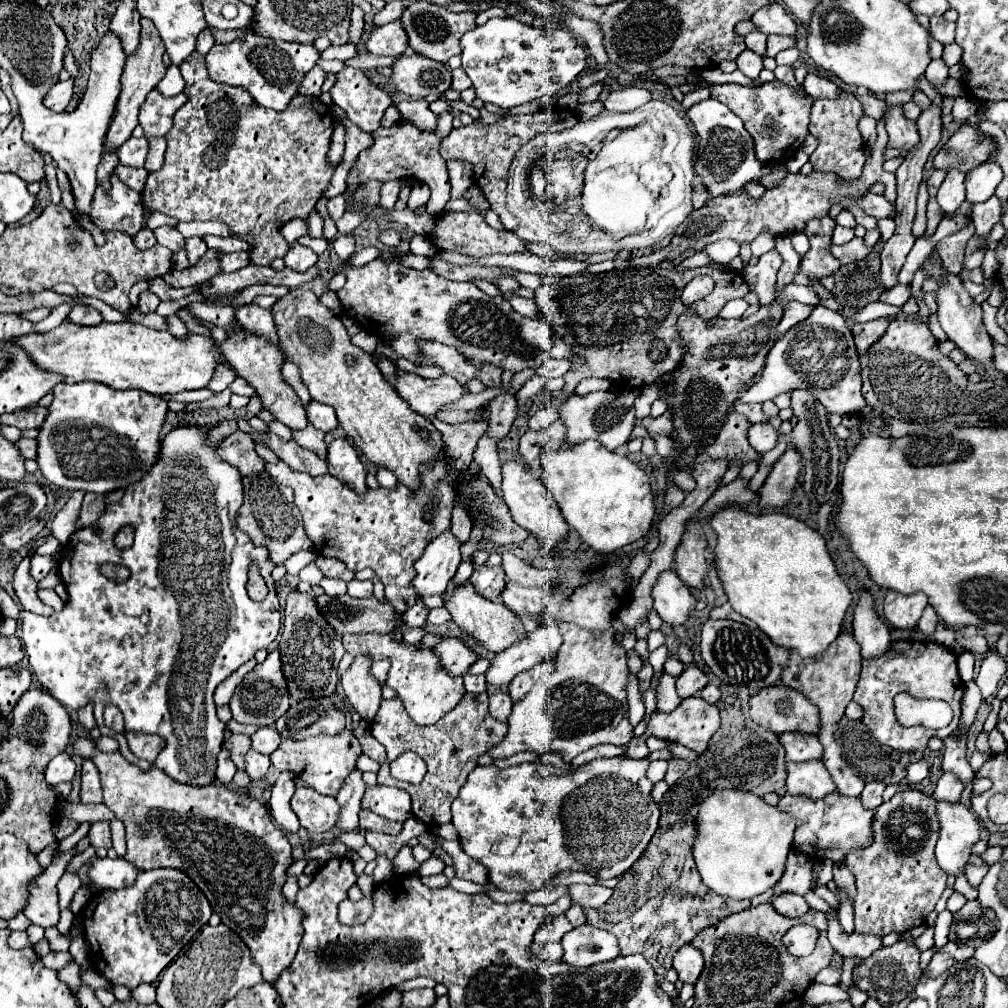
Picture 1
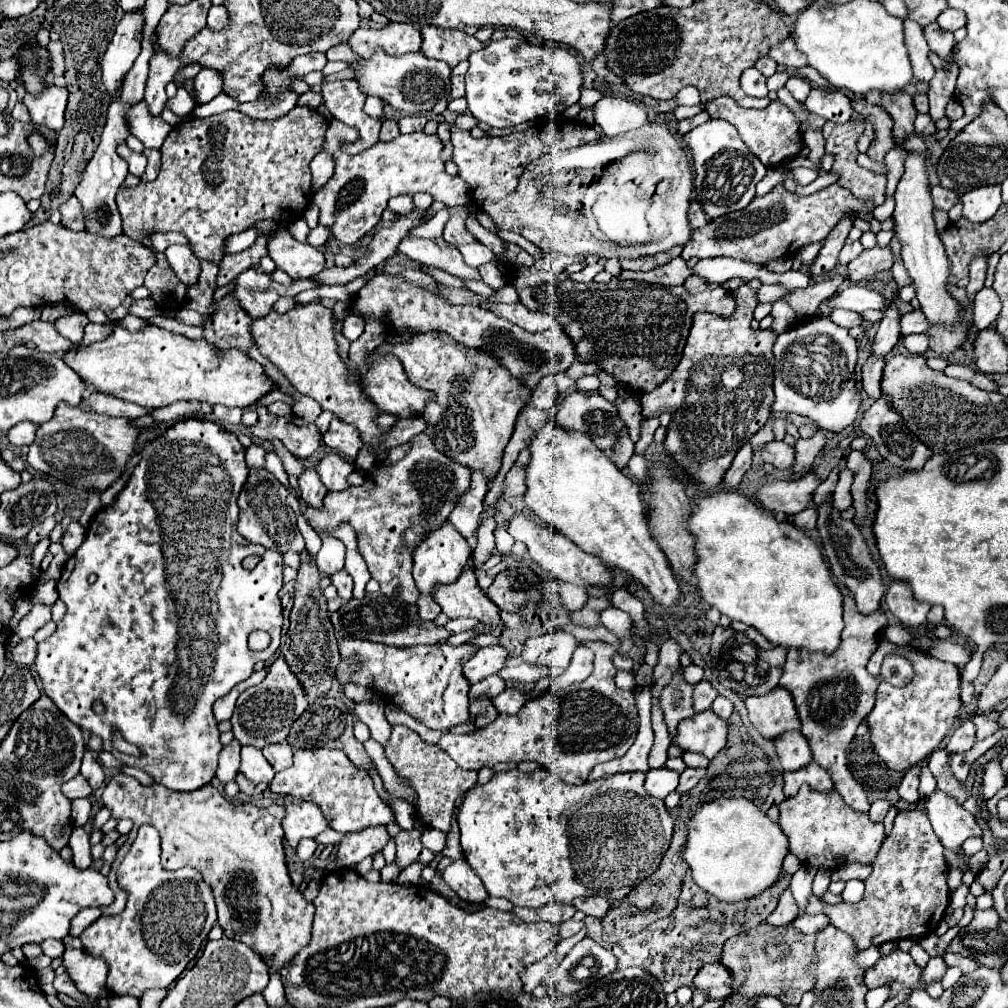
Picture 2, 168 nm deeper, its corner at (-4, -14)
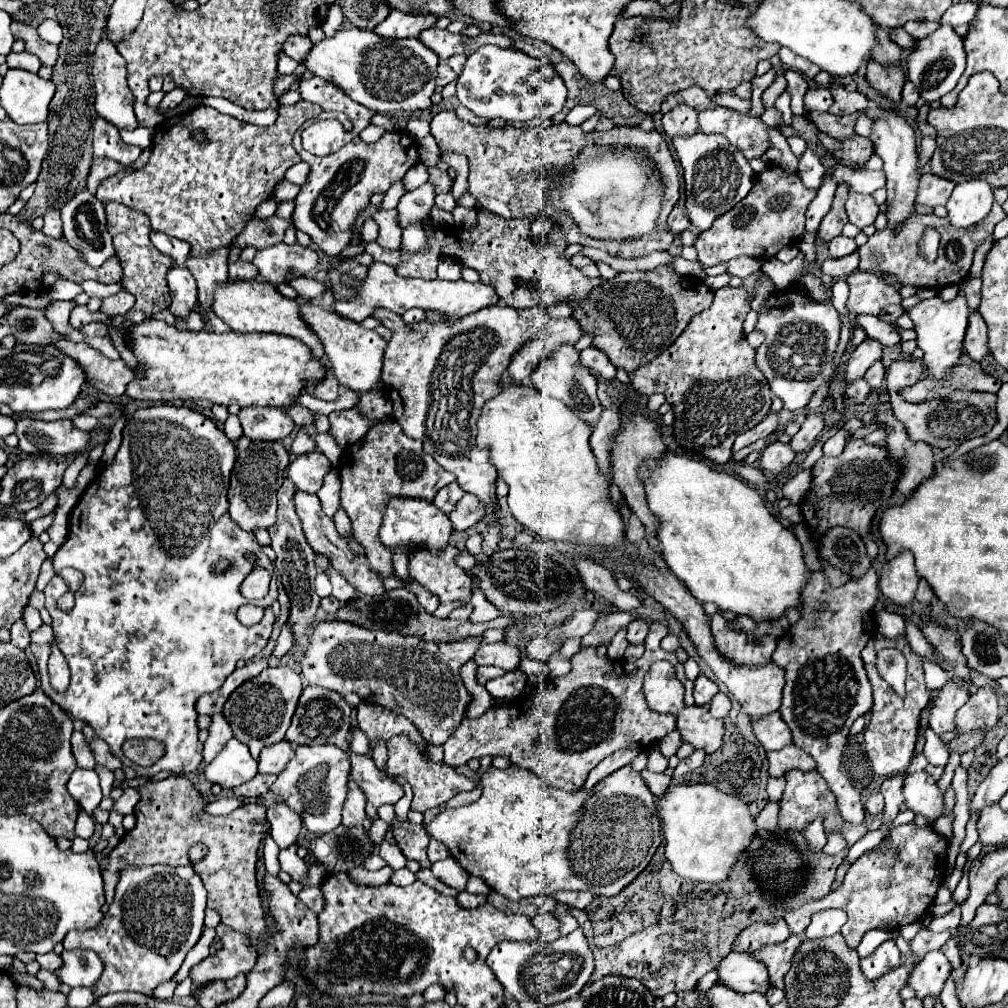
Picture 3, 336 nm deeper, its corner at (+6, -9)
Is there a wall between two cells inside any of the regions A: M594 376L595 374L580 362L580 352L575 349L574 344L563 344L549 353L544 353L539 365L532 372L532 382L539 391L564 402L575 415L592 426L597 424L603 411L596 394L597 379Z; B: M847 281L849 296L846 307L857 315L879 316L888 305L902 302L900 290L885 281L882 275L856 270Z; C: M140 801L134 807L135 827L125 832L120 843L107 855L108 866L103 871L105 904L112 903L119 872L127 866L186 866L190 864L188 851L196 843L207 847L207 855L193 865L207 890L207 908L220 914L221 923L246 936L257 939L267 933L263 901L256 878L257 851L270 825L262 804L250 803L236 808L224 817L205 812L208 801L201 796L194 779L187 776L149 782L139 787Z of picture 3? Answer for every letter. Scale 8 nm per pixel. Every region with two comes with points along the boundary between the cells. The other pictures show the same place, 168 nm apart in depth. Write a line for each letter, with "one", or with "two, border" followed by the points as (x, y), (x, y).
A: one
B: one
C: one

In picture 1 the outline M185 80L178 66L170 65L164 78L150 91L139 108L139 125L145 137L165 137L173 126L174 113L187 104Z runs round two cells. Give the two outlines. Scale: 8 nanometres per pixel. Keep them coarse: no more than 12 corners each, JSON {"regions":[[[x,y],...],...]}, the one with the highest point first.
{"regions":[[[170,65],[156,89],[166,97],[183,93],[185,80]],[[150,91],[139,108],[145,137],[165,137],[186,93]]]}

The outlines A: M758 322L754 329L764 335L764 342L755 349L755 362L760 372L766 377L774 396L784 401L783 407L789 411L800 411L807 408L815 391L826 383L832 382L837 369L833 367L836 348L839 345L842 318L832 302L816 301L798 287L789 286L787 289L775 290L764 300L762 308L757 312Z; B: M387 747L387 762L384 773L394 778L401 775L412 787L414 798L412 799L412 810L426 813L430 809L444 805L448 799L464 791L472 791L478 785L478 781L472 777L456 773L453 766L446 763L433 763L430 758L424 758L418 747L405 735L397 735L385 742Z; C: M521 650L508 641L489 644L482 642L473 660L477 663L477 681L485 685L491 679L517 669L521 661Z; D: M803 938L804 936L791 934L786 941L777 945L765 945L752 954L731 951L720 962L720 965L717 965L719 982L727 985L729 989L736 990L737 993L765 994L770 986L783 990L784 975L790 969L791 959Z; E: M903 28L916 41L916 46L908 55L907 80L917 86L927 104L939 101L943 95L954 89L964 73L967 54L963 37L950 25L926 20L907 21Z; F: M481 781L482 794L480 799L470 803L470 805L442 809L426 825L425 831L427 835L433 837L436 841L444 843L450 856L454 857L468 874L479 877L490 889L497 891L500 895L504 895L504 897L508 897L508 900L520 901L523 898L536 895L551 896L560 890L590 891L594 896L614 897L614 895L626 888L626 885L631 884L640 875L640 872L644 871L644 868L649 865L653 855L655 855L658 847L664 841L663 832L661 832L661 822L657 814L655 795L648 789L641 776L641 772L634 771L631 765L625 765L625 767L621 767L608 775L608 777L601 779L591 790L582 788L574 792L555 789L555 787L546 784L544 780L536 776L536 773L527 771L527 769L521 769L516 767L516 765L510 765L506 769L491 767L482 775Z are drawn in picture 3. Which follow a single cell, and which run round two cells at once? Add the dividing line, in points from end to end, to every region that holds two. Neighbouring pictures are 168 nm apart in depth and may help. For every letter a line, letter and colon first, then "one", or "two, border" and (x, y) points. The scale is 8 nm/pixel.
A: one
B: one
C: two, border (478, 666), (498, 666), (507, 671)
D: two, border (750, 954), (766, 967), (771, 985)
E: two, border (940, 24), (932, 32), (916, 41)
F: one

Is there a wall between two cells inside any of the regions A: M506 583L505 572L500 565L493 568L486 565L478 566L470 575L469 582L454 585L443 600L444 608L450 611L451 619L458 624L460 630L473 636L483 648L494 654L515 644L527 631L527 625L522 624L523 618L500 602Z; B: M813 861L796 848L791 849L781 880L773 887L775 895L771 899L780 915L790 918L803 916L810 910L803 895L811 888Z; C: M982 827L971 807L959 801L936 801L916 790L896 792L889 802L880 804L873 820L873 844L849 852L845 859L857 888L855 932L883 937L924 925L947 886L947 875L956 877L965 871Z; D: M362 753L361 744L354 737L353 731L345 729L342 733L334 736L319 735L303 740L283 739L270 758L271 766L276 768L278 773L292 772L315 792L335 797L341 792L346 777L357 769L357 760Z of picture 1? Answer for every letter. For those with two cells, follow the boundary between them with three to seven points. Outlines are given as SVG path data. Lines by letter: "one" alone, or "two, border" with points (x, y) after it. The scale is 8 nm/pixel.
A: two, border (469, 582), (480, 594), (492, 601), (499, 602)
B: two, border (775, 895), (787, 892), (802, 895)
C: two, border (937, 801), (934, 811), (938, 822), (938, 835), (934, 855), (939, 866), (947, 874)
D: one

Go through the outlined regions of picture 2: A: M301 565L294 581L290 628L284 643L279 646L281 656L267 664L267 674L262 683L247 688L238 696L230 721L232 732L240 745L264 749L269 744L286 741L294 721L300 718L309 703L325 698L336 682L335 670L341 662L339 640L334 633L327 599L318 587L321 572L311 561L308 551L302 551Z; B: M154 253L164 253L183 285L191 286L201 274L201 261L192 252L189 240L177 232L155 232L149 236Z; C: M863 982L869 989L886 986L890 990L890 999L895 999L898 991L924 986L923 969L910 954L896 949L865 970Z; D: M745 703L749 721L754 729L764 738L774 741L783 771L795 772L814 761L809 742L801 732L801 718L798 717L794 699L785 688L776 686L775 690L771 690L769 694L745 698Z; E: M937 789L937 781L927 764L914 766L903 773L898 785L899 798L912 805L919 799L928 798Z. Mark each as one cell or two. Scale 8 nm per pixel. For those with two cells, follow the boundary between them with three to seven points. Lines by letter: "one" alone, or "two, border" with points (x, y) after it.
A: two, border (281, 654), (285, 664), (299, 682), (308, 703)
B: two, border (188, 245), (173, 243), (162, 252)
C: one
D: two, border (800, 731), (785, 731), (772, 740)
E: two, border (921, 765), (917, 787), (917, 793), (920, 798)

